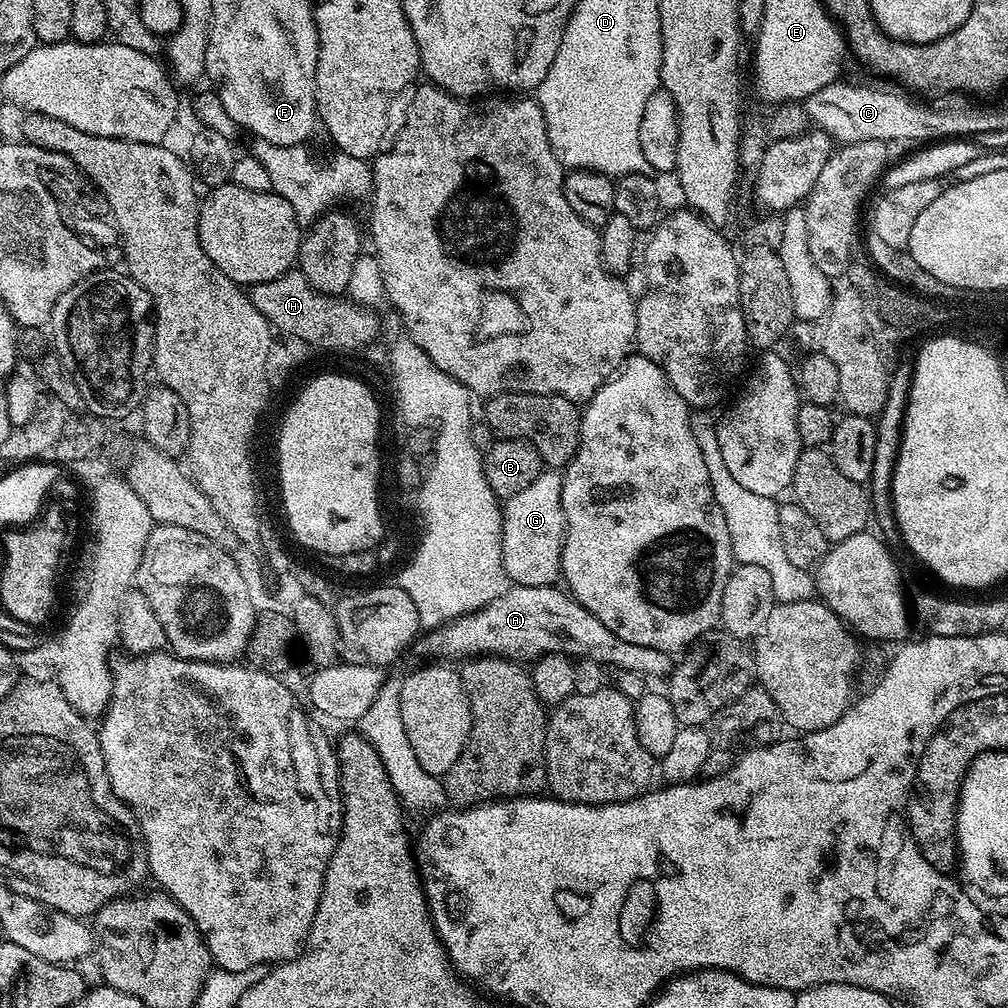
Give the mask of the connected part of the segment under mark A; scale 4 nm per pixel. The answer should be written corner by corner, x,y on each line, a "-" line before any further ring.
513,585
486,607
457,616
450,623
429,631
425,635
428,637
424,640
424,648
432,655
429,657
446,656
444,658
448,660
491,655
504,656
517,662
530,662
546,653
562,653
570,658
584,658
648,676
662,678
671,673
674,660
669,653
623,642
567,591
559,588
557,585

